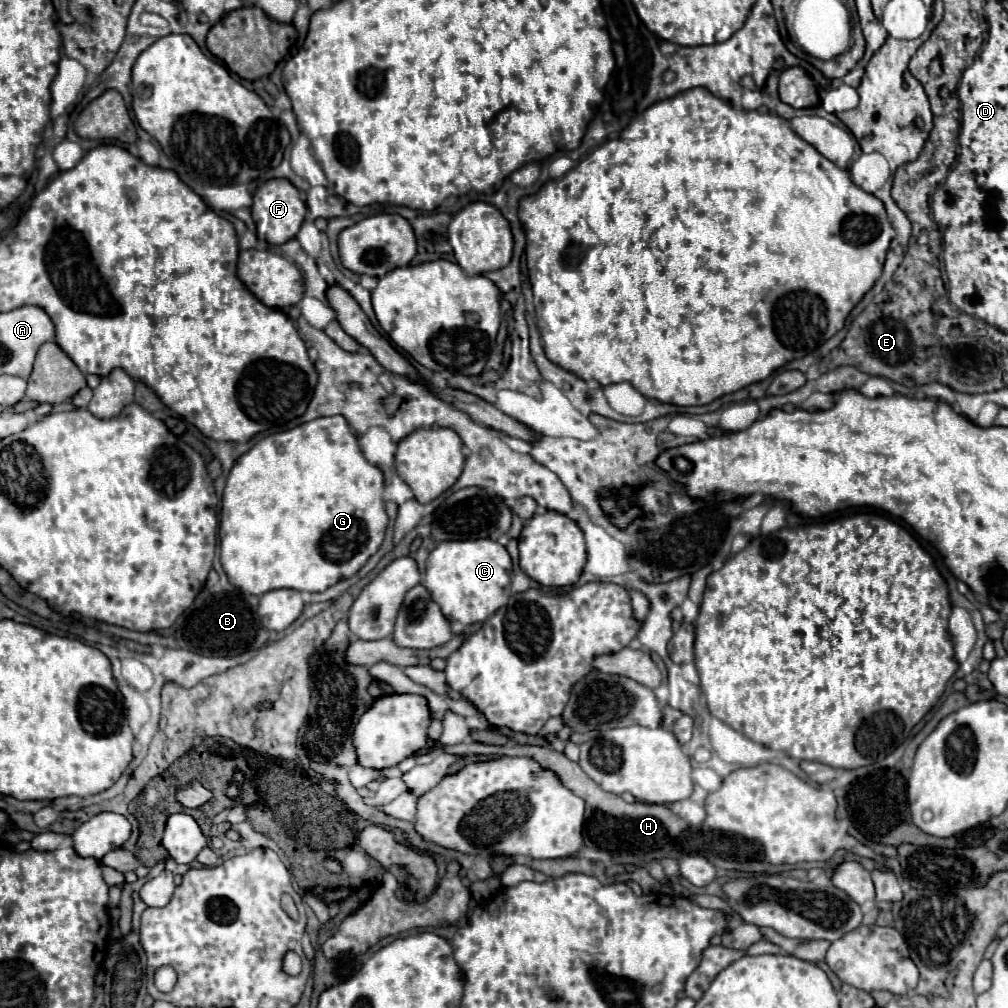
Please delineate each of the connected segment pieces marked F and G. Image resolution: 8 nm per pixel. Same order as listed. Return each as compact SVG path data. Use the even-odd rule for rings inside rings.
M272 178L264 182L256 194L254 194L254 204L252 204L252 218L258 228L258 238L270 242L270 244L284 244L296 236L300 230L304 216L306 216L306 204L302 200L302 194L298 188L286 180L286 178Z
M330 416L330 418L316 418L312 422L306 422L302 426L296 426L286 432L278 432L272 436L262 438L256 446L252 446L246 454L242 454L234 468L230 470L224 494L222 494L222 512L220 512L220 562L222 568L230 580L232 586L240 588L244 594L254 594L262 596L270 590L278 588L292 588L292 590L306 590L306 592L324 592L326 588L334 586L336 582L354 576L366 560L380 548L386 526L388 526L388 516L384 510L384 476L378 466L372 466L362 450L358 448L358 438L346 424L346 418L340 416Z

